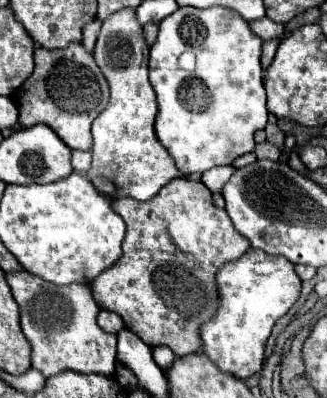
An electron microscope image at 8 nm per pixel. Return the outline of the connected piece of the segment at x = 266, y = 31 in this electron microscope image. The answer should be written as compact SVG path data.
M268 17L258 19L258 21L252 21L250 27L252 27L252 31L254 31L260 39L264 39L264 41L284 39L284 27L286 27L286 25L284 25L284 23L276 23L276 21L268 19Z

